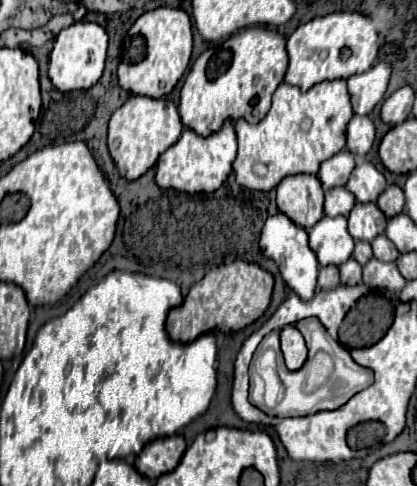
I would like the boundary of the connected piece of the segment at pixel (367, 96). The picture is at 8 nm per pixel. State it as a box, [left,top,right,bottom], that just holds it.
[348,63,390,115]

